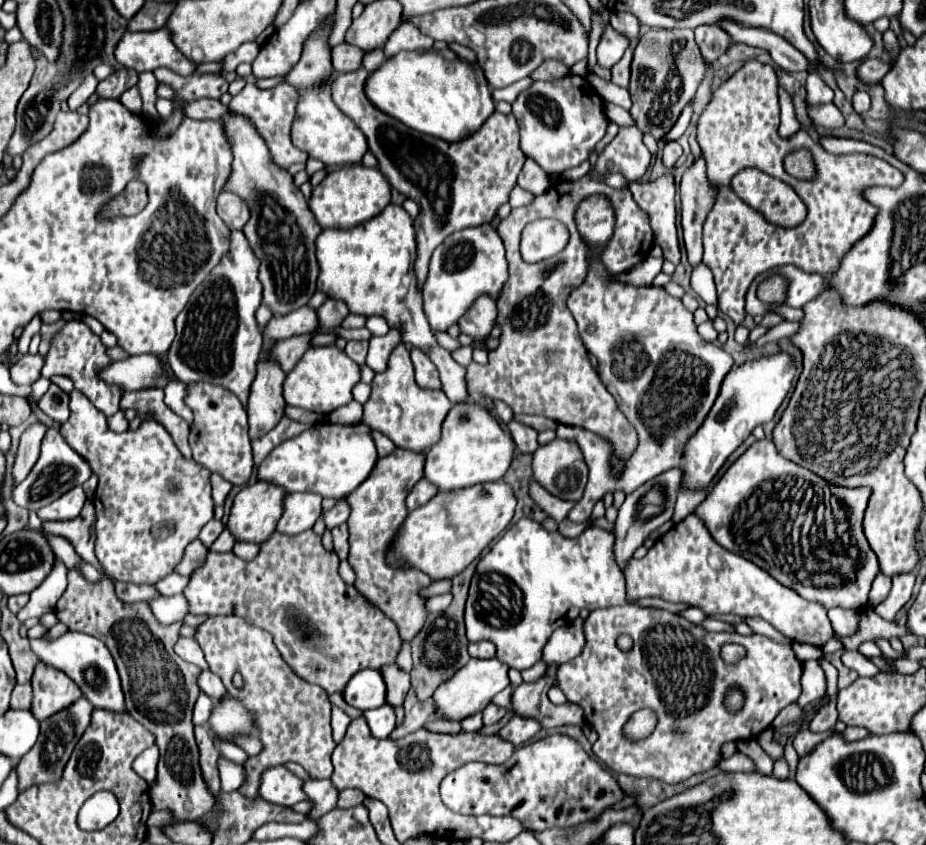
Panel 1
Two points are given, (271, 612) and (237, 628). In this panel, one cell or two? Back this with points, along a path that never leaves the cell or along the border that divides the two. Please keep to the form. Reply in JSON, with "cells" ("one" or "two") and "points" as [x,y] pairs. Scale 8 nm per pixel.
{"cells":"two","points":[[206,618],[219,615],[242,617],[247,623],[268,631],[273,636],[273,643],[275,643],[279,653]]}

